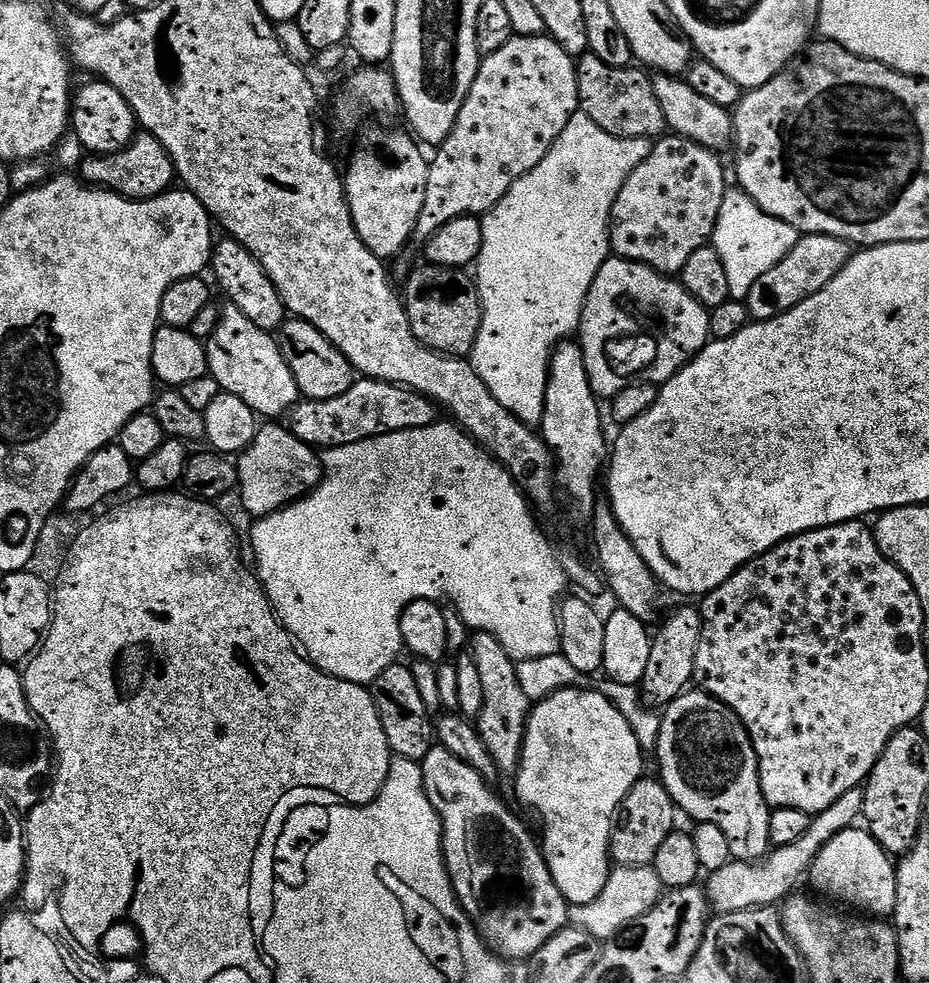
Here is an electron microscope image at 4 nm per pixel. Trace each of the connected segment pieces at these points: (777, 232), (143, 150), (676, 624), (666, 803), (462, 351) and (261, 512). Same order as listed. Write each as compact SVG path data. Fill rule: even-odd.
M729 190L722 198L722 210L718 210L718 222L710 241L718 250L726 278L730 281L732 299L747 301L750 286L769 270L774 270L790 250L800 241L801 233L794 226L766 214L743 190Z
M147 134L133 139L127 148L109 156L85 155L78 169L78 176L85 185L117 192L128 200L149 200L160 196L169 191L177 179L170 154L155 138Z
M699 607L680 608L672 612L655 629L650 646L650 663L642 681L645 700L652 706L667 706L689 691L694 680L694 658L698 654L698 642L702 642L702 618Z
M642 778L626 794L616 813L612 826L612 837L608 843L610 860L615 867L646 867L655 861L658 850L670 834L677 831L678 809L659 778Z
M423 266L402 288L413 334L426 347L446 356L464 358L471 353L480 333L480 292L467 271Z
M283 423L265 424L268 425L257 431L251 446L239 453L236 464L238 497L252 518L269 516L296 503L313 492L322 479L322 460L317 449L302 442Z

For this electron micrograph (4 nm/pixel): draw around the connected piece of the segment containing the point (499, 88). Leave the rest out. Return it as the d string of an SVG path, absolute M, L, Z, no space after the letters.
M547 34L542 36L513 35L512 40L506 42L506 46L502 46L502 50L494 50L494 54L483 57L480 61L478 74L474 78L474 86L470 86L470 94L466 94L466 102L458 114L458 122L454 126L454 130L446 138L446 142L435 149L436 157L433 155L428 165L426 202L422 202L422 214L418 214L415 239L427 242L439 228L446 226L446 222L454 222L454 218L463 216L483 217L485 212L498 206L498 202L508 193L510 186L514 186L514 182L518 182L518 178L522 178L522 174L534 170L534 166L538 166L542 162L542 158L546 158L550 146L554 146L558 134L562 134L562 130L566 130L566 122L570 122L570 118L578 111L579 107L576 60L570 54L566 54L566 50L562 50L562 46L558 46L558 42L554 42L551 36Z

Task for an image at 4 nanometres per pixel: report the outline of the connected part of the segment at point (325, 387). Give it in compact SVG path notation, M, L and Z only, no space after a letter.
M299 318L285 319L284 325L278 330L278 339L282 358L286 358L286 366L290 366L290 374L294 374L294 382L298 382L303 399L338 398L350 390L354 383L352 363L310 322Z

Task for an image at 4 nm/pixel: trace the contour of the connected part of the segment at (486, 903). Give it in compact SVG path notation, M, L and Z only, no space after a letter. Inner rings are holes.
M433 746L430 754L426 754L426 758L419 761L420 773L422 774L422 782L426 790L426 798L430 798L430 806L434 806L434 810L438 814L438 818L442 822L442 830L444 831L444 859L448 862L448 873L452 885L456 887L456 897L460 905L464 907L464 912L472 919L472 924L478 929L481 937L486 941L489 948L496 953L497 956L504 957L505 960L514 960L524 962L535 957L538 950L542 950L542 946L546 946L546 942L550 942L550 938L554 938L554 934L558 934L563 928L569 927L568 909L570 907L568 900L562 894L562 890L558 890L558 882L554 882L554 874L550 874L550 866L544 857L544 849L532 837L532 832L492 793L493 785L485 780L483 776L478 774L478 770L474 770L470 766L466 766L466 762L462 762L462 758L454 758L454 754L450 754L450 750L439 746Z

